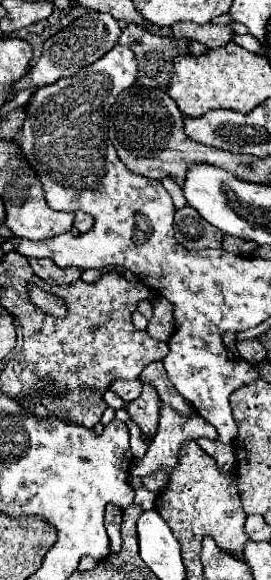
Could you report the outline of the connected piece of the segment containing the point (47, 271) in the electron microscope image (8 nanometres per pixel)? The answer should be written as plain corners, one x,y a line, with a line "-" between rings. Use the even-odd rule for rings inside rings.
29,259
31,267
35,271
35,275
39,279
43,279
47,285
71,285
75,281
79,281
81,271
79,269
59,269
55,263
47,261
47,259

